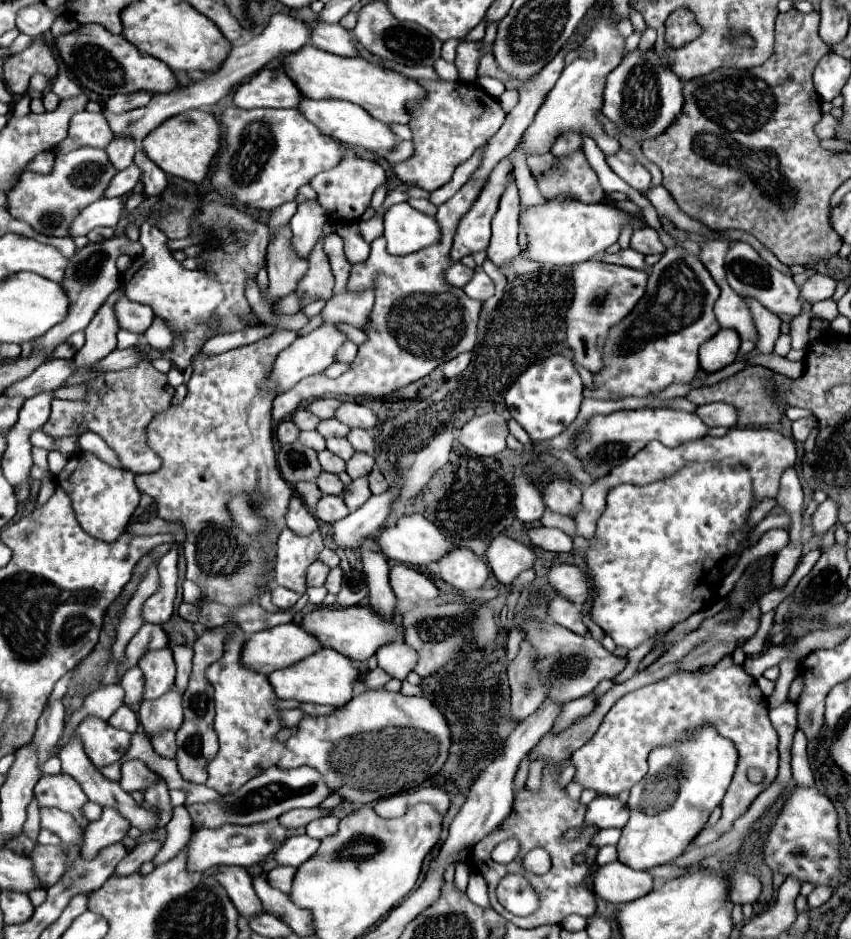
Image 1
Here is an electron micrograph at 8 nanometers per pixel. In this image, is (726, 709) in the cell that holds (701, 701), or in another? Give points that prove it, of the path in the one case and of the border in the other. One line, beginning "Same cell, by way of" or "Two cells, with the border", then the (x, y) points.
Same cell, by way of (712, 712)

